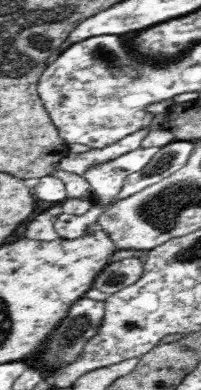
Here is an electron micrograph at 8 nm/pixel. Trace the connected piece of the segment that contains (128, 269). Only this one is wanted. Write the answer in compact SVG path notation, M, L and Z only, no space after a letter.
M126 259L117 263L110 263L94 279L94 289L103 293L114 295L114 293L129 287L138 281L143 274L144 263L140 259Z

